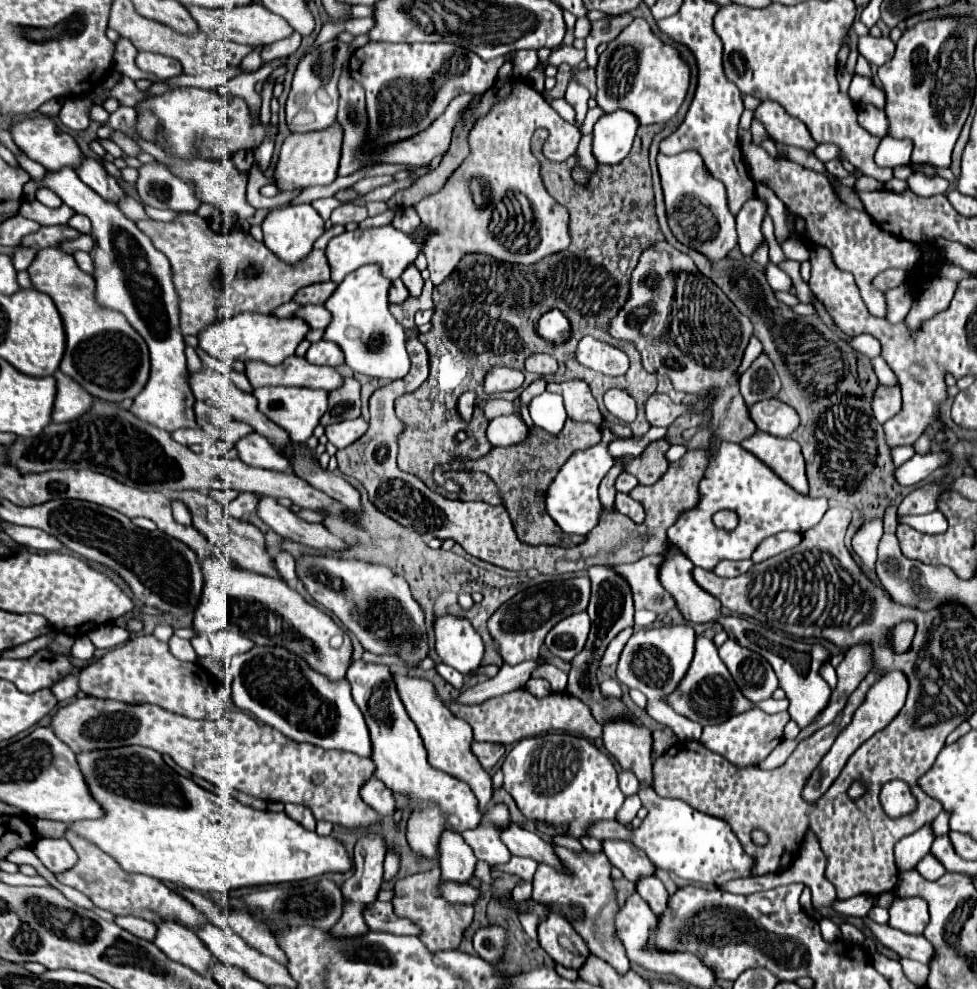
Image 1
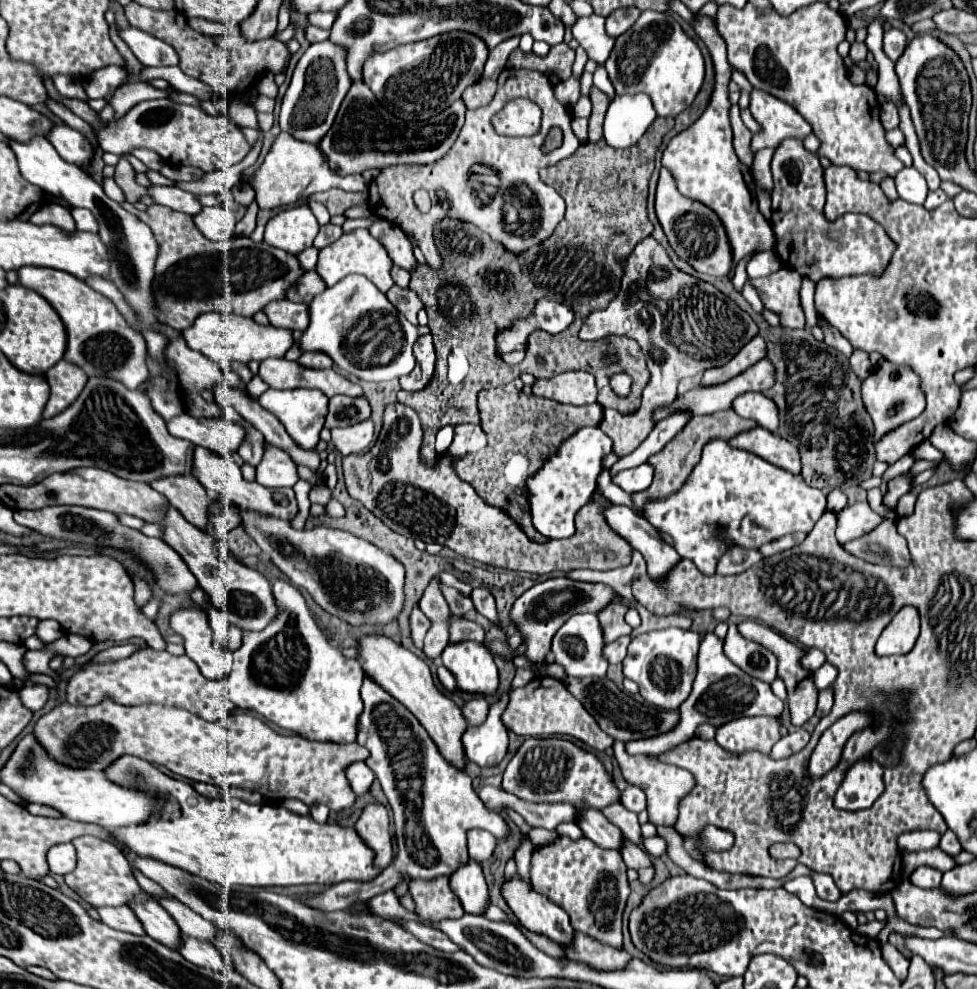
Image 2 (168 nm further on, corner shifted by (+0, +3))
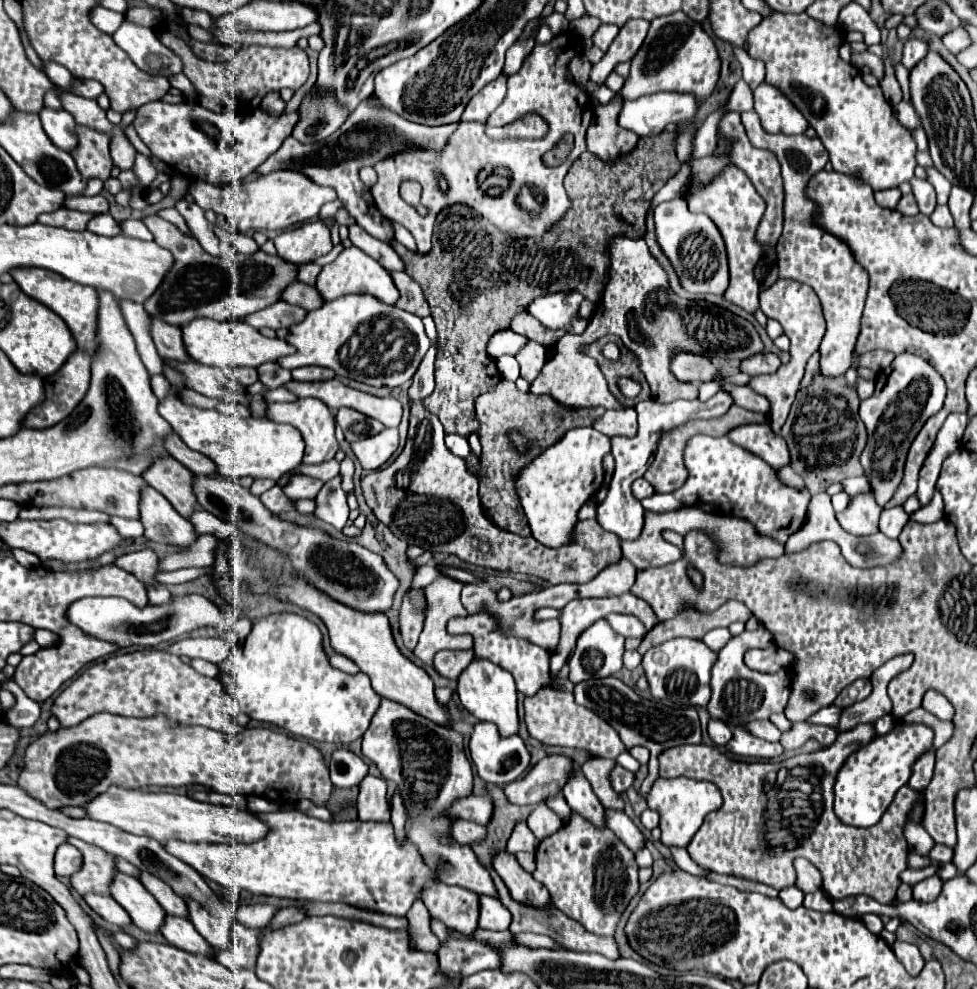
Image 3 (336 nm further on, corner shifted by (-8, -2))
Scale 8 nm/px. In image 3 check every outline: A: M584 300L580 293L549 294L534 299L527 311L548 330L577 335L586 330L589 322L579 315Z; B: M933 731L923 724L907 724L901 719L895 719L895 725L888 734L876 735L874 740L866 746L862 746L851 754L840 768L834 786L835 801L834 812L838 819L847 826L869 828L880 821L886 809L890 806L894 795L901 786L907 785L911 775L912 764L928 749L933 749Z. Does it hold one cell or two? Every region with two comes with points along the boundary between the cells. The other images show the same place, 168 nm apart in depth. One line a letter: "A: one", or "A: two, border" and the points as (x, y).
A: one
B: one

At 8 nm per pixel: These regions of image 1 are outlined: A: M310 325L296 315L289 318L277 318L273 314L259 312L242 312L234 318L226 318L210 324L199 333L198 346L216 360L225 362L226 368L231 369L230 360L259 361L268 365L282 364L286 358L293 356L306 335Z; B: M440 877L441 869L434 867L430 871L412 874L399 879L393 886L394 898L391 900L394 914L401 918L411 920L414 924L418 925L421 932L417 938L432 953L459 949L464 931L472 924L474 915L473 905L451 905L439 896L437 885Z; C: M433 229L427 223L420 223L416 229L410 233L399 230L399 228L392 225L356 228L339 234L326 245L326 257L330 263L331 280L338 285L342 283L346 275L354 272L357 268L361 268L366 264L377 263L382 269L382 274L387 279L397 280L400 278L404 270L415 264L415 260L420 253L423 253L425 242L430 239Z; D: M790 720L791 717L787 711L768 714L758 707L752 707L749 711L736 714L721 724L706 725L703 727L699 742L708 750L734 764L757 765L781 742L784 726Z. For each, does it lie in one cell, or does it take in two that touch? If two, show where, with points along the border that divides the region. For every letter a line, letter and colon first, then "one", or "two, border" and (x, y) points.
A: one
B: one
C: one
D: one

